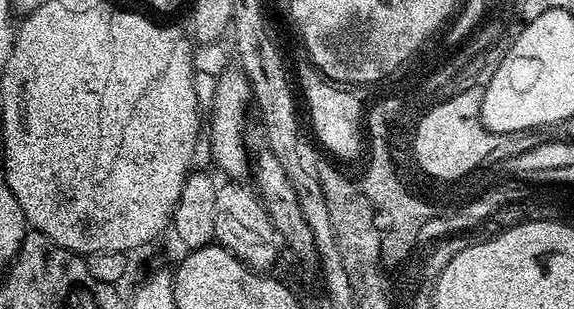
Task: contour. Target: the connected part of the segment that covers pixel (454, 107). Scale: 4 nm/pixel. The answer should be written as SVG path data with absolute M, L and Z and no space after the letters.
M482 89L468 90L458 96L458 100L437 108L421 124L421 136L417 136L417 152L421 152L421 164L429 167L429 172L437 172L437 176L456 175L464 172L465 168L480 169L481 163L491 159L497 151L501 151L501 154L516 154L531 150L529 140L533 140L533 136L526 132L518 132L515 138L510 139L508 135L489 130L481 115L482 95Z

